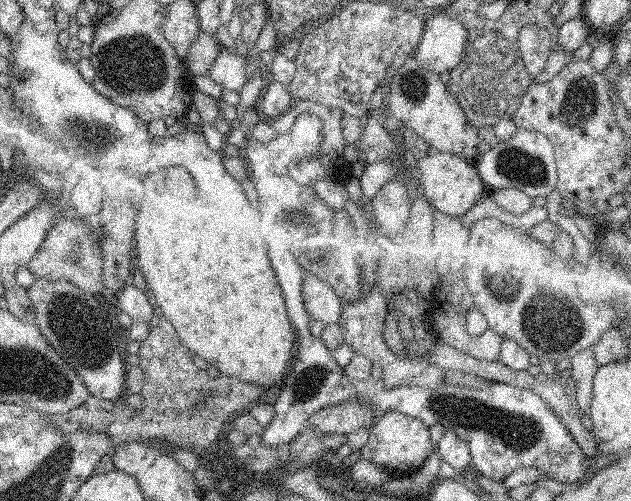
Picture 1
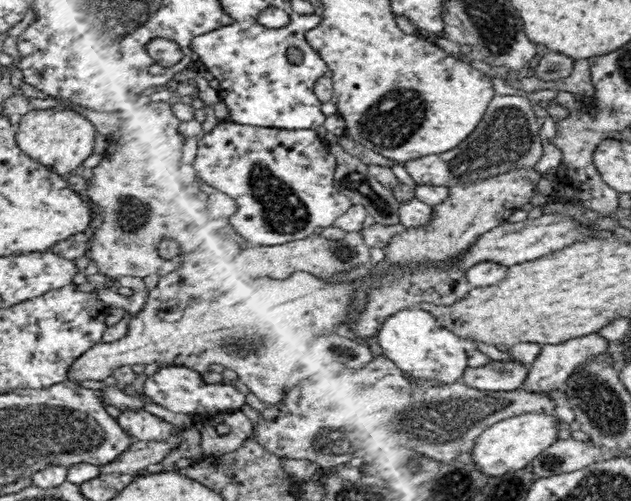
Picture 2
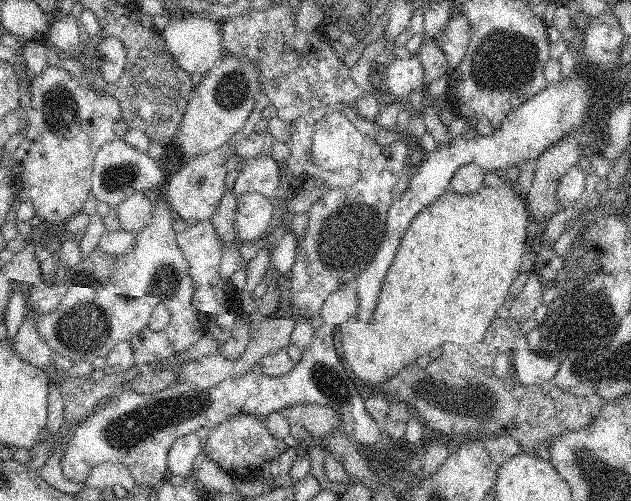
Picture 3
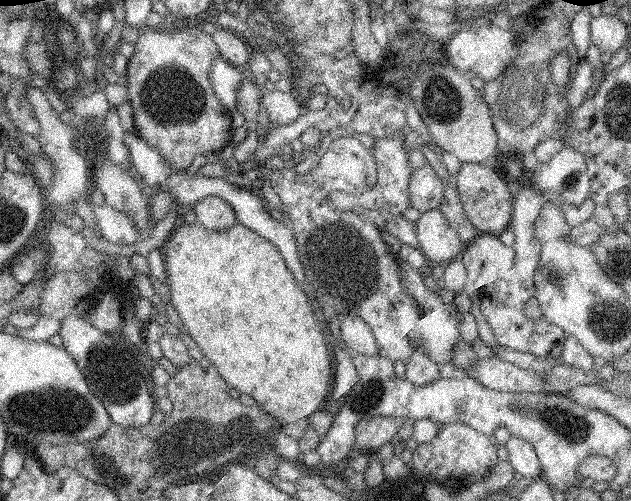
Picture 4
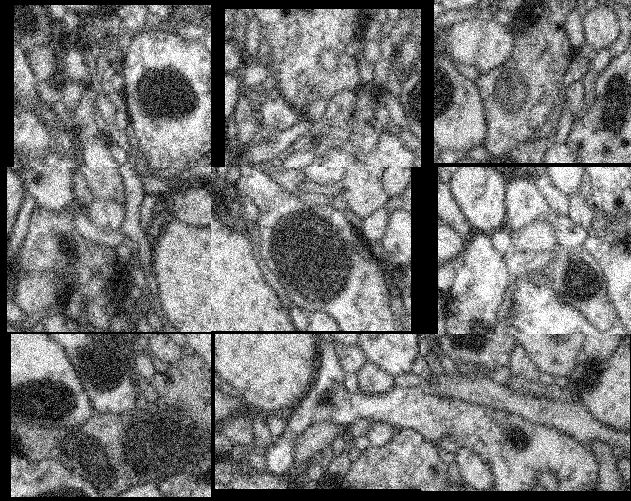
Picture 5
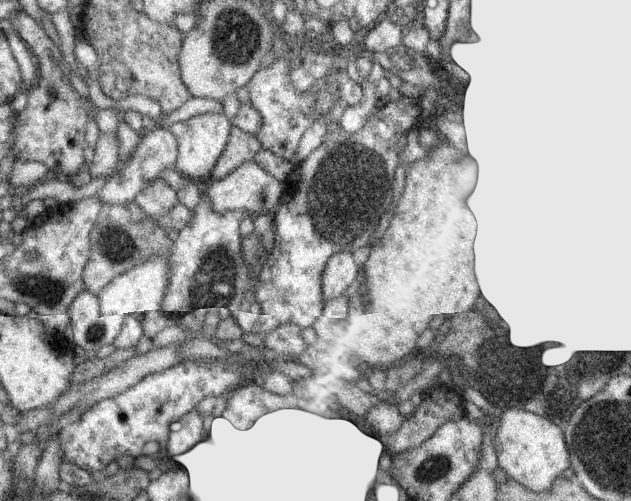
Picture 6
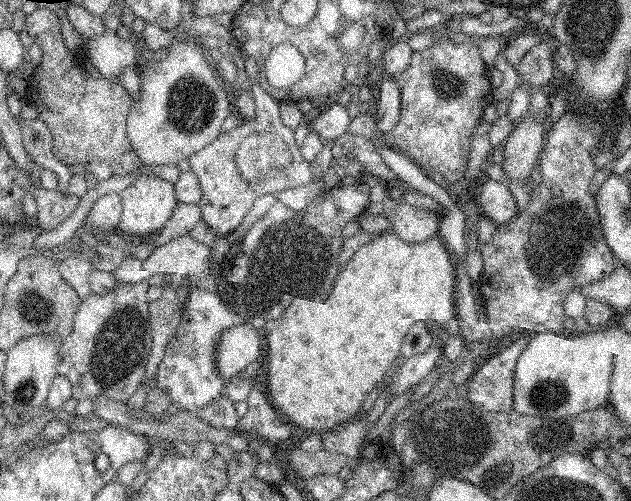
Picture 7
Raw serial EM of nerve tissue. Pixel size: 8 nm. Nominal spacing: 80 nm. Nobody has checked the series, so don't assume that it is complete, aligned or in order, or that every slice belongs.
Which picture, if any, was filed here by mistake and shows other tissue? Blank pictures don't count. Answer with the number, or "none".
2

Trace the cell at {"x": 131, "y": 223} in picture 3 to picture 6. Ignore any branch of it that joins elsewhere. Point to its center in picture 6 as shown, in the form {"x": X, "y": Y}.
{"x": 157, "y": 198}

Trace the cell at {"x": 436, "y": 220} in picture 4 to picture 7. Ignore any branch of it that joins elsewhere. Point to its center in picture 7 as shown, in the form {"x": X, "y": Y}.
{"x": 183, "y": 258}

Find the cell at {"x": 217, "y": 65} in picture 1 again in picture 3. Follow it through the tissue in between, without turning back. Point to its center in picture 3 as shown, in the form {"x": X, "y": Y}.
{"x": 405, "y": 76}

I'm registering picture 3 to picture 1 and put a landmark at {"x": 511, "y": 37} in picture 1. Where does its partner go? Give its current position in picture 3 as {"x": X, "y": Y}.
{"x": 132, "y": 47}

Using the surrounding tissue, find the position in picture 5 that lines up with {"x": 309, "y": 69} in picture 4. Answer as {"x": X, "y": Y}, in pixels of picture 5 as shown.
{"x": 300, "y": 75}

